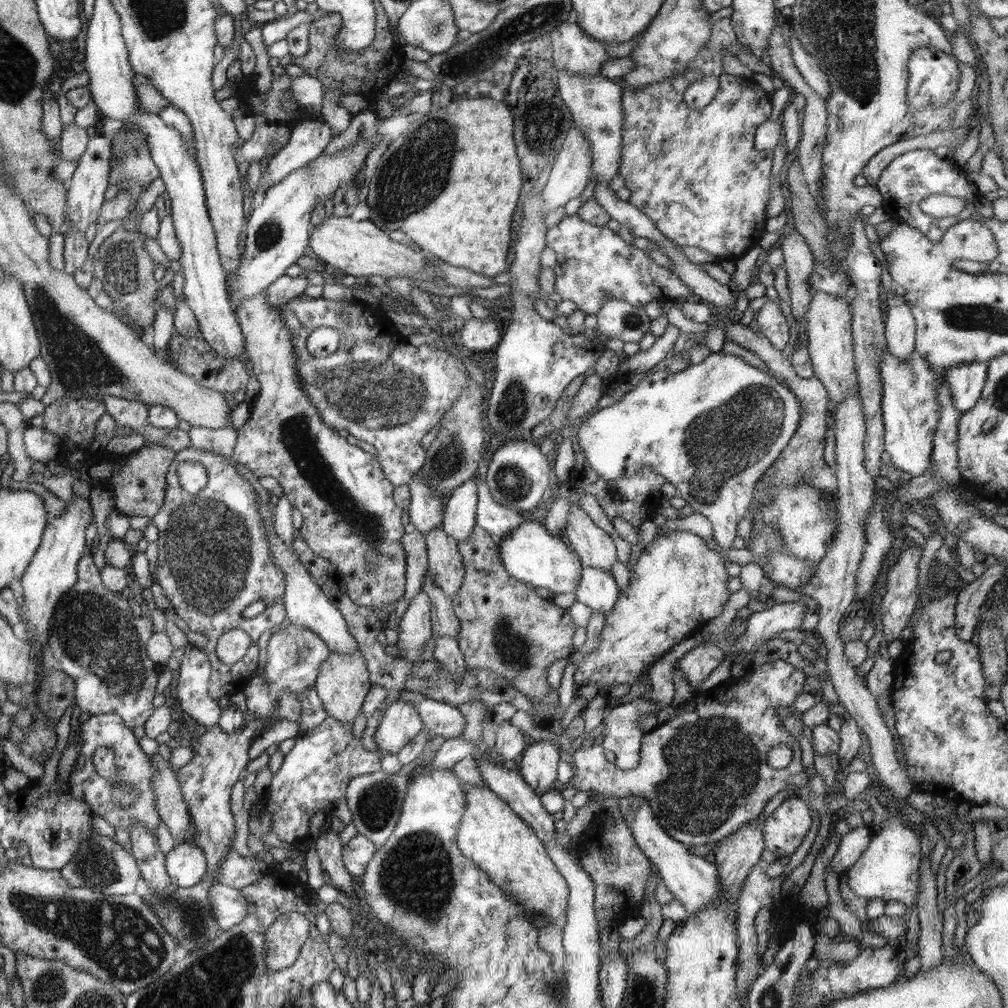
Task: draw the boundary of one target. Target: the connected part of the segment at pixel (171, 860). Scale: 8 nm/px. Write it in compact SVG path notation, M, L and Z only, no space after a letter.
M191 843L176 845L171 852L165 854L165 866L172 884L188 888L197 885L207 875L208 862L203 849Z

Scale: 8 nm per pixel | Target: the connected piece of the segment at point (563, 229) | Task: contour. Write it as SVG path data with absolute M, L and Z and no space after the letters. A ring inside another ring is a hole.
M578 213L563 216L560 222L547 230L547 246L557 254L555 292L564 300L571 300L584 315L596 314L608 297L622 299L636 307L659 298L666 301L682 300L692 294L667 267L660 266L648 256L648 251L628 243L607 225L586 222Z

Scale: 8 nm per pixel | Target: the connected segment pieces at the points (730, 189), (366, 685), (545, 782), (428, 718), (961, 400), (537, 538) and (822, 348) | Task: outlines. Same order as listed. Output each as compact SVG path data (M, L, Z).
M688 70L635 91L623 91L621 165L617 174L625 180L625 187L631 192L627 201L648 215L665 237L680 246L701 248L716 256L717 261L736 261L758 246L765 232L773 150L756 150L754 139L756 129L771 117L772 100L752 78L724 72L712 102L704 109L692 109L684 102L683 94L700 78L699 71Z
M358 648L351 655L331 652L321 664L314 685L319 697L323 700L324 708L327 709L328 717L348 726L354 724L356 715L362 710L373 682L363 652Z
M530 740L520 756L519 774L540 796L554 790L561 749L552 741Z
M404 690L398 699L415 705L425 728L434 736L442 736L446 740L461 736L466 719L458 707L428 698L423 693L408 690Z
M962 363L946 370L945 380L950 387L954 406L961 413L970 410L982 397L987 376L986 363Z
M523 519L515 531L500 539L497 547L504 568L519 581L547 588L554 596L575 593L583 569L580 557L560 538L552 536L542 522Z
M813 290L811 303L806 311L806 328L808 336L808 355L812 364L814 377L818 378L826 388L829 400L838 406L848 391L858 390L858 376L854 365L854 344L851 328L851 311L848 301L839 296L830 296L825 292Z

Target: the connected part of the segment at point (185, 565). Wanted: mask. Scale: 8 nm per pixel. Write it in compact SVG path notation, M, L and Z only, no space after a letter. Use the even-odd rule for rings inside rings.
M190 446L176 456L177 464L185 461L202 464L207 470L208 480L200 492L190 494L182 488L176 474L168 475L167 502L163 504L158 514L151 517L151 522L159 530L159 537L156 539L159 546L156 580L190 630L200 632L208 638L206 645L200 649L211 662L209 695L218 701L222 696L242 692L251 679L257 676L259 670L257 640L262 636L262 632L272 630L272 626L278 627L287 616L287 610L284 610L286 577L279 569L279 565L275 564L274 553L270 550L269 542L266 542L266 524L263 523L259 504L256 504L256 494L252 484L248 484L236 472L236 468L228 463L226 457L218 456L216 453ZM260 601L265 603L265 611L257 617L248 617L245 614L246 609L252 603ZM233 628L247 632L253 640L253 645L238 662L227 665L217 657L215 648L220 636Z

